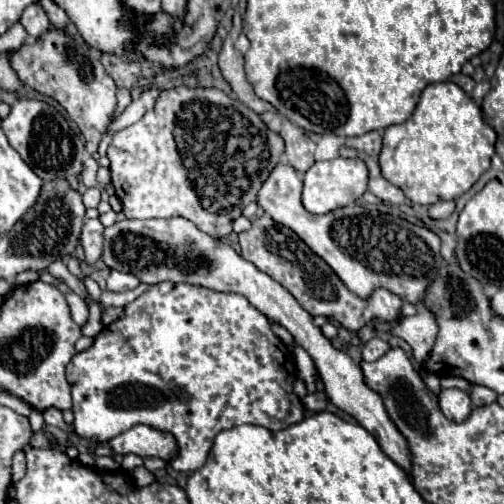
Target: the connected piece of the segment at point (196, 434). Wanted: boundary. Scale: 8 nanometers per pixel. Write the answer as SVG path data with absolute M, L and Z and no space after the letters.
M162 282L152 286L146 294L142 294L140 298L136 298L134 302L130 302L124 308L124 318L112 322L110 326L104 326L104 330L94 338L94 344L84 350L78 352L70 364L66 366L66 378L72 386L72 400L74 400L74 430L78 436L94 442L94 444L106 444L110 438L114 438L116 434L122 434L124 430L136 426L136 424L146 424L150 428L156 428L160 432L168 432L176 438L178 444L178 454L172 456L168 460L168 464L176 470L176 472L194 472L198 470L206 458L208 452L212 448L212 442L216 438L216 434L220 430L228 430L232 426L238 424L258 424L264 426L272 432L284 430L292 424L298 424L304 418L304 406L300 402L300 398L294 394L292 386L296 382L296 366L294 366L294 356L292 350L288 346L282 344L282 340L272 332L270 328L270 320L258 312L244 296L240 294L222 294L222 292L214 292L202 286L188 286L188 284L172 284L172 282Z

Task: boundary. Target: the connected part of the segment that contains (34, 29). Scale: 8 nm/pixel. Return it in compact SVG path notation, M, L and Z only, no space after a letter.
M40 4L28 6L20 18L20 24L26 28L28 36L32 36L32 38L40 38L40 34L44 34L44 30L50 28L50 22L48 22L44 10L40 8Z

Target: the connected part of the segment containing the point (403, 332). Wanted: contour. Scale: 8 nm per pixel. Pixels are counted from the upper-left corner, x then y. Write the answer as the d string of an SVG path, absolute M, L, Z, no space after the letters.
M418 306L418 314L404 318L398 326L394 326L392 334L404 338L412 346L416 362L422 364L428 360L428 354L436 342L438 334L436 314L430 308Z

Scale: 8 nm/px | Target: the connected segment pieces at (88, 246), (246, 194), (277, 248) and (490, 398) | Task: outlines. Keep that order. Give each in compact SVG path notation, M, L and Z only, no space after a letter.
M98 218L84 220L80 244L84 248L84 262L88 266L94 266L102 256L102 232L104 232L104 226L100 224Z
M170 88L160 96L156 106L142 120L114 134L108 146L110 174L116 196L124 204L126 218L170 218L182 216L194 222L200 230L214 238L224 238L232 232L232 222L242 210L256 200L258 190L280 162L284 140L280 134L266 128L260 116L240 104L236 110L230 96L216 88Z
M268 214L254 218L252 228L246 232L240 232L240 246L242 246L242 258L252 262L258 270L266 272L270 278L274 278L278 284L282 284L298 302L302 308L306 308L312 316L326 316L338 320L346 330L358 332L364 328L370 320L400 320L402 316L402 300L388 292L388 290L376 290L368 300L360 300L356 294L352 294L340 278L334 274L334 270L316 256L290 228L274 222Z
M470 384L470 400L472 400L472 406L474 408L480 408L480 406L488 406L488 404L494 404L498 400L498 394L488 388L488 386L482 386L482 384Z

